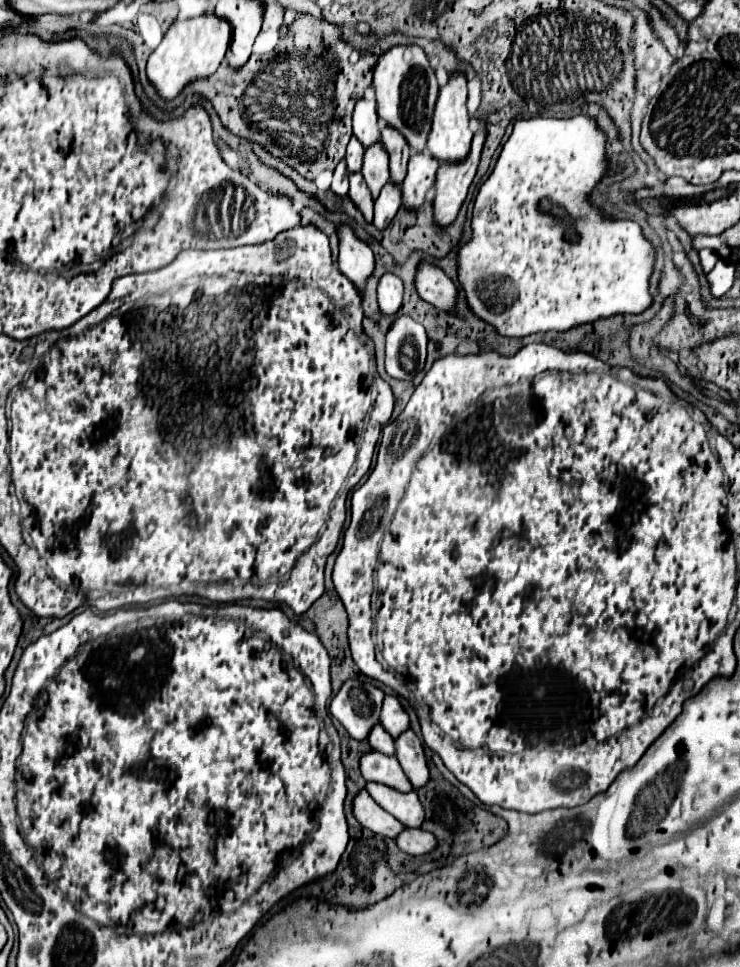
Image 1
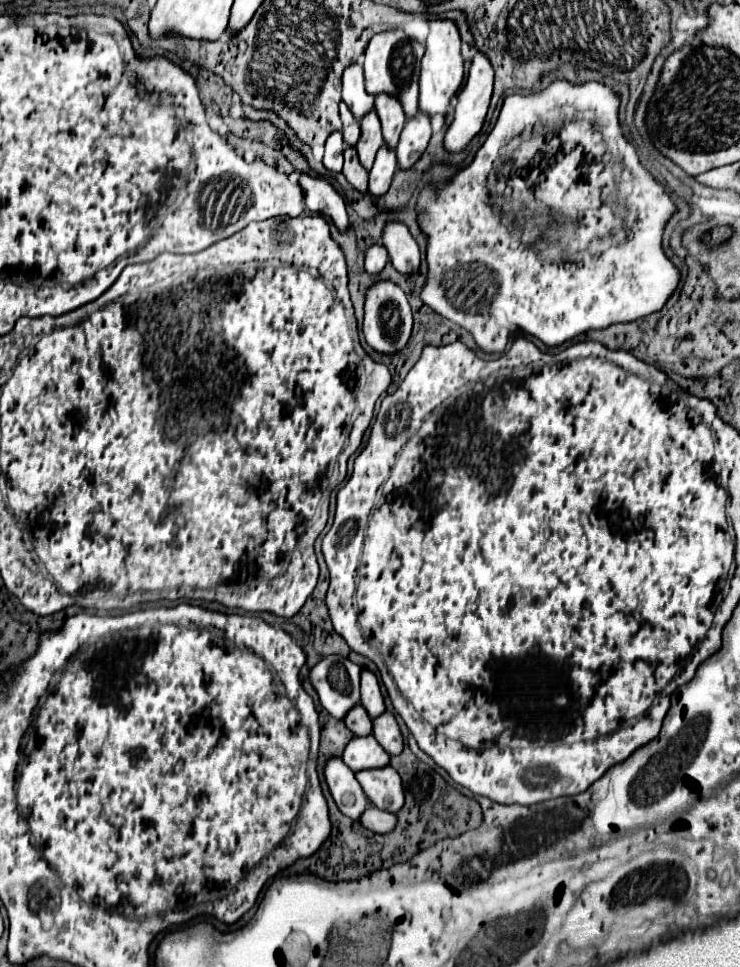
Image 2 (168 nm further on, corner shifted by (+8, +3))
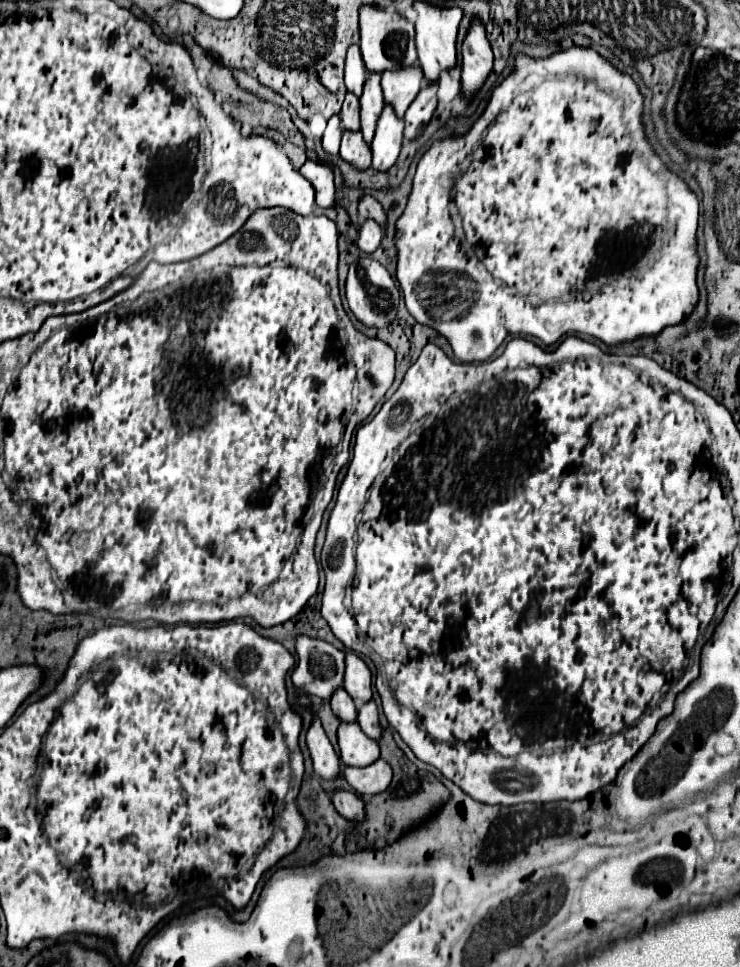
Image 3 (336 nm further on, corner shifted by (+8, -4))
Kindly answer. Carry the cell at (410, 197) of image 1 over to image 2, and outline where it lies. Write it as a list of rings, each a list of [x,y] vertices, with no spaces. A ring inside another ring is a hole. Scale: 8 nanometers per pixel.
[[[421,109],[407,119],[403,133],[399,137],[399,143],[395,147],[397,151],[397,161],[399,167],[409,169],[411,165],[415,165],[415,161],[421,157],[421,153],[425,151],[427,143],[431,139],[431,125],[429,125],[429,115],[423,113]]]

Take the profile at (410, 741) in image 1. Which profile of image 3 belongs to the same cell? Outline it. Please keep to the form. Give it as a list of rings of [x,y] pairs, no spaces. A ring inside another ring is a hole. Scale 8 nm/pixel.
[[[367,702],[363,706],[359,706],[359,714],[357,714],[357,724],[361,726],[361,730],[373,738],[373,740],[381,740],[381,724],[379,724],[379,712],[377,712],[377,706],[375,702]]]

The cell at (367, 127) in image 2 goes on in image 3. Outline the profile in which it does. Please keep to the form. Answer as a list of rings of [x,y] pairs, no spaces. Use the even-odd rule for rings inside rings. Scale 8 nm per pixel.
[[[369,74],[361,96],[361,134],[367,146],[373,142],[373,128],[377,128],[377,116],[381,116],[381,108],[385,106],[379,80],[379,74]]]

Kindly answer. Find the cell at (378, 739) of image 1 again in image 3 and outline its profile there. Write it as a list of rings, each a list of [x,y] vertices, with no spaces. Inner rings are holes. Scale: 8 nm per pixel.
[[[337,690],[333,694],[331,708],[333,708],[333,714],[339,720],[353,720],[355,722],[355,718],[357,718],[357,706],[355,706],[353,698],[345,690]]]

